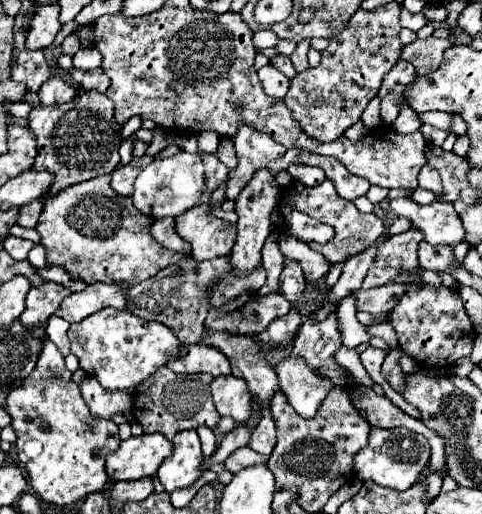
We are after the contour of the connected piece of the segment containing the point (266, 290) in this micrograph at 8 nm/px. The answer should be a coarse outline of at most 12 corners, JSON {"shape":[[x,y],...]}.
{"shape":[[265,241],[261,255],[267,283],[257,295],[279,291],[283,255],[277,243]]}

